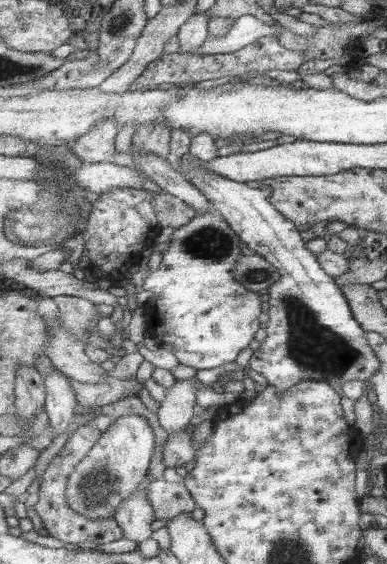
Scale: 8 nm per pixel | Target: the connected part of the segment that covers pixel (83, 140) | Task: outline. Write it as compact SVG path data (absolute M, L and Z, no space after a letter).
M116 116L100 120L92 130L74 141L74 152L80 159L90 163L113 161L116 153L116 135L120 133L120 122Z

